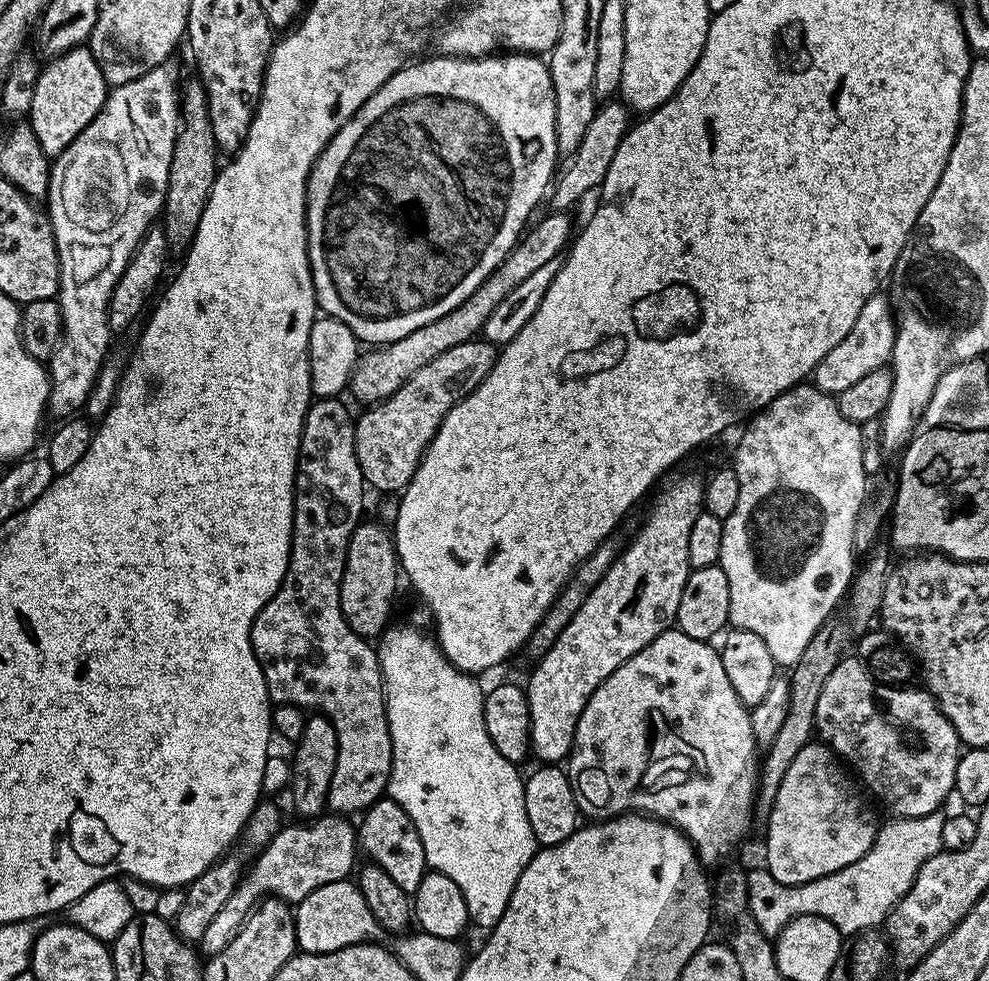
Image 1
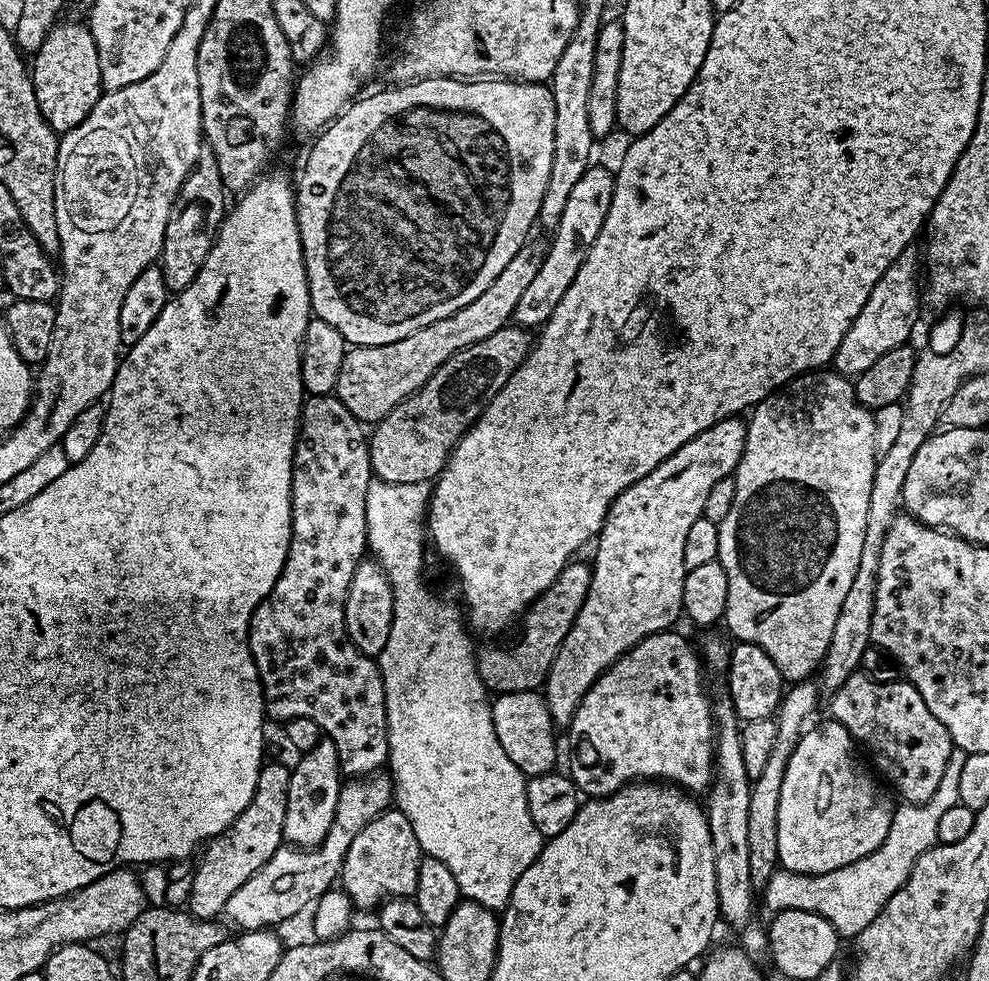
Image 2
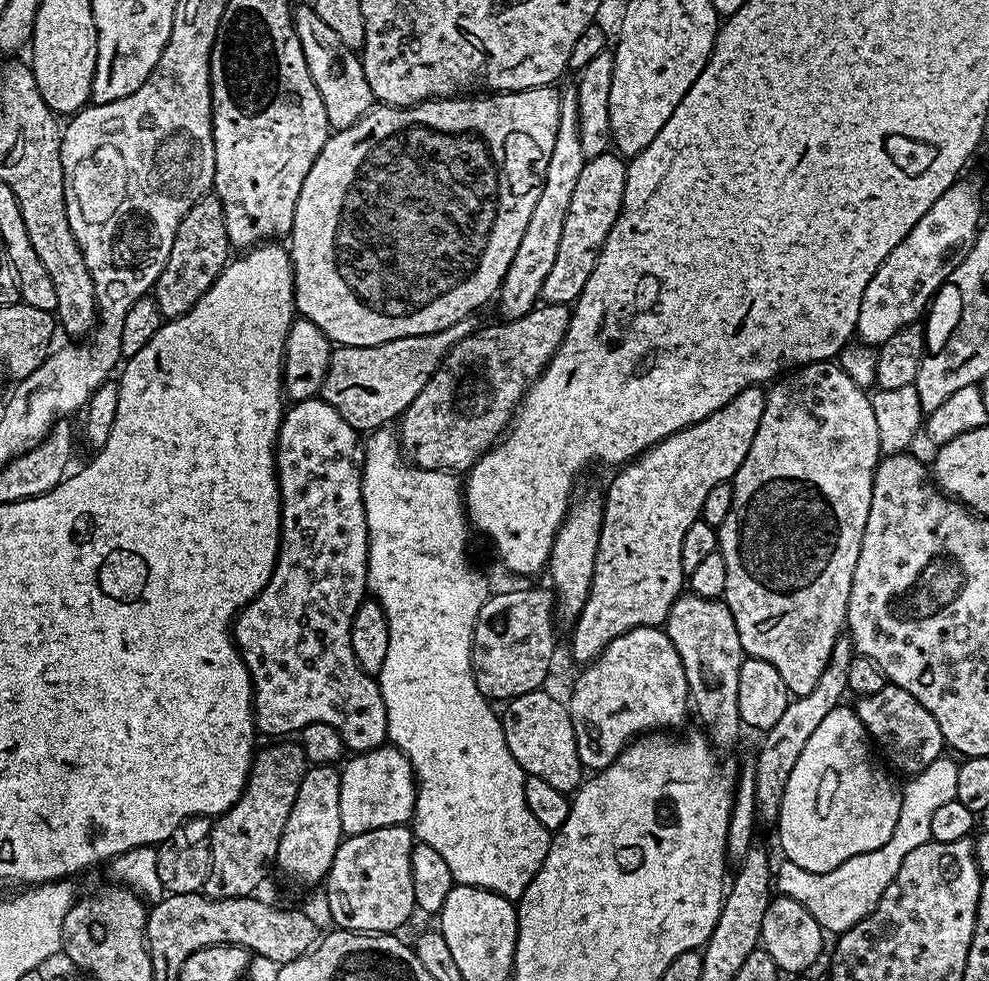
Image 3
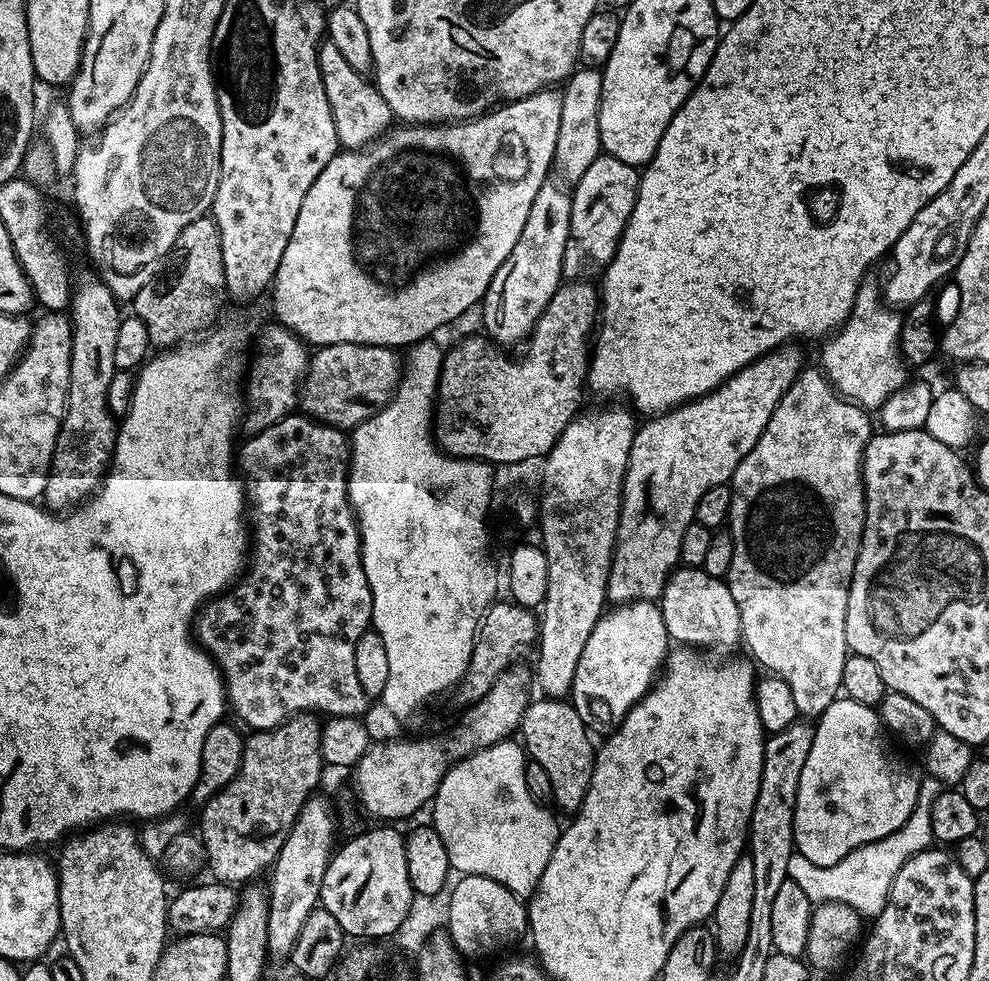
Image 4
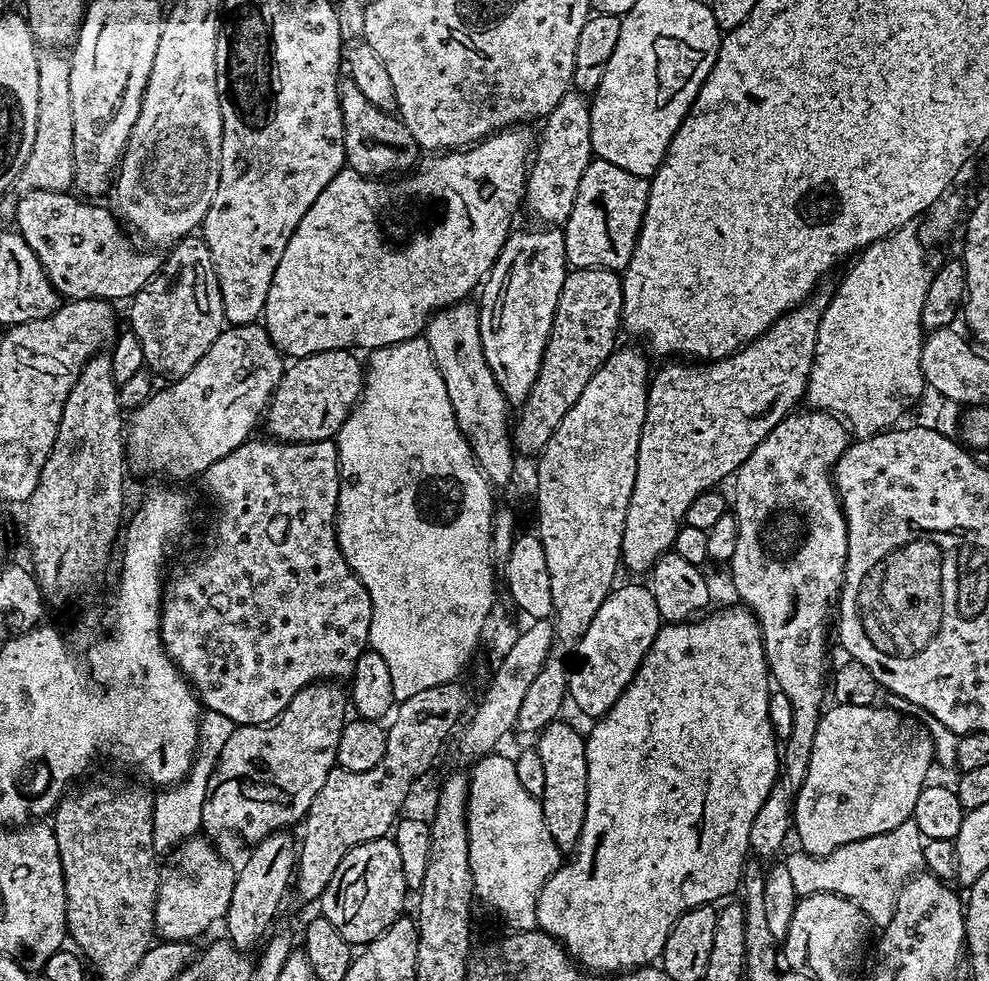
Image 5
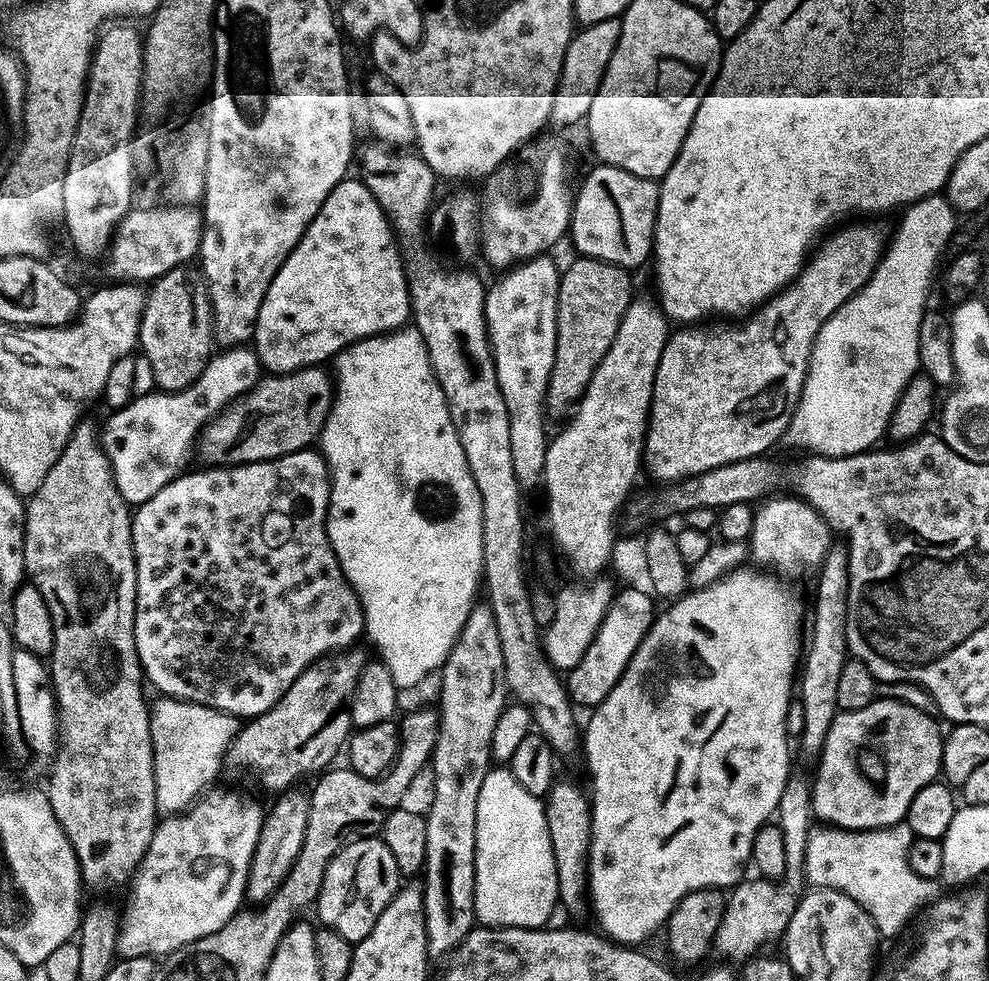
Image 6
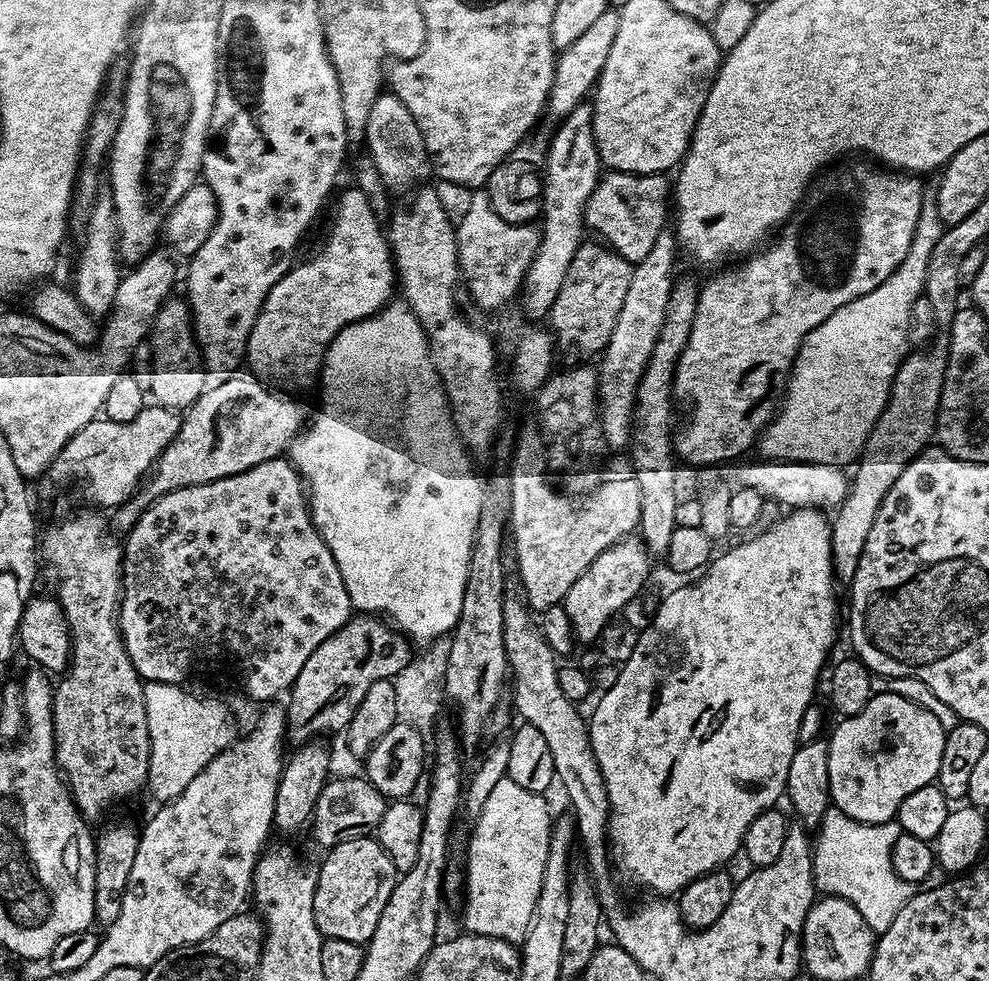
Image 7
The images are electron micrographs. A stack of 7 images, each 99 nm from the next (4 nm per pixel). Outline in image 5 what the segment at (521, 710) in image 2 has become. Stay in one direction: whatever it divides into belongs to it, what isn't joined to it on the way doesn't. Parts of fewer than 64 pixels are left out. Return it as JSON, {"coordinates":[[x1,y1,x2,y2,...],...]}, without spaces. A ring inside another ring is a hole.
{"coordinates":[[557,718,547,724,538,734,535,741,536,753,542,758,542,767,546,773,544,795,539,797,540,805,546,818,546,830,550,830,550,838,560,848,561,853,575,853,576,843,582,834,582,826,586,822,586,794,588,793,588,763,586,762,585,737,576,728,563,724]]}

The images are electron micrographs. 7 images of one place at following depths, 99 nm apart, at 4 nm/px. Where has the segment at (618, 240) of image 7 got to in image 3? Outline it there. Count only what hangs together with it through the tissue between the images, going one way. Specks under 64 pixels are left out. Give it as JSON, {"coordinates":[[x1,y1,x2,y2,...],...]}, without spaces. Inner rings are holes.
{"coordinates":[[609,150,601,156,585,159,582,174,574,186,574,195,570,198,570,210,566,210,566,226,562,226,562,239,558,241,554,267,550,274,546,274,546,282,542,282,540,300,543,303,575,305,622,210,627,173,625,161,615,151]]}

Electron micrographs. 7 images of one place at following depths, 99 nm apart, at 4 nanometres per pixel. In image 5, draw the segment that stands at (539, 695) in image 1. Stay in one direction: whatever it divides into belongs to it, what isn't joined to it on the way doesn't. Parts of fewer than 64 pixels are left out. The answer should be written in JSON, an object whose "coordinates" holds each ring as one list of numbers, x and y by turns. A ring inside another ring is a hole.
{"coordinates":[[823,290,813,292,811,297,805,300,803,304,790,309,783,316,779,316,757,340,752,340,733,356,711,362,668,362,665,363,668,364,665,368,660,368,657,372,655,369,648,386,646,422,642,426,642,438,638,442,638,466,634,478,634,490,630,494,630,506,626,510,626,526,624,527,622,546,620,547,620,559,625,569,628,567,632,572,651,573,652,567,658,562,658,558,675,545,678,530,684,524,686,510,690,510,690,502,694,502,694,498,698,498,698,494,715,489,727,476,729,479,736,473,742,466,742,462,746,462,746,458,750,458,754,446,758,446,758,442,762,442,762,438,766,438,766,434,770,434,770,430,774,430,774,426,778,426,778,422,782,422,782,418,786,418,793,412,799,405,796,404,799,400,803,401,805,399,808,391,808,375,814,362,814,346,818,342,818,322,826,310,829,299,830,296,827,291,825,293]]}

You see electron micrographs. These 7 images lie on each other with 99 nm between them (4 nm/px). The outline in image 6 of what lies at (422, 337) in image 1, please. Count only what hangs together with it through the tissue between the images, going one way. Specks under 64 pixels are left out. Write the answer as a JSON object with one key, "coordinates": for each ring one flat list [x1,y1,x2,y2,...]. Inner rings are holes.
{"coordinates":[[313,366,310,368,299,368,296,372,285,372,283,374,268,374,256,383,246,395,238,400,233,400,231,404,227,404,217,416,211,420,205,428,200,431,199,441,194,449,197,457,204,459,203,463,208,466,231,466,234,464,249,464,250,462,258,462,259,460,273,460,279,456,285,456,291,452,301,452,306,447,317,443,322,426,326,422,326,418,332,409,332,397,334,395,334,380,330,375,329,369,324,366]]}

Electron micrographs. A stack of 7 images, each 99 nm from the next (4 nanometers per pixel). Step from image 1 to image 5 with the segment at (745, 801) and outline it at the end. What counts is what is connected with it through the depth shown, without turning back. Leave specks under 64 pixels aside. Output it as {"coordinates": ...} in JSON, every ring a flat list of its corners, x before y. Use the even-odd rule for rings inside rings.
{"coordinates":[[643,583,622,584,613,587,602,606,598,606,598,614,594,614,586,634,582,634,574,649,580,657,576,664,574,660,568,677,568,696,578,711,591,718,606,715,614,702,618,702,662,626,658,602,654,602,651,588]]}

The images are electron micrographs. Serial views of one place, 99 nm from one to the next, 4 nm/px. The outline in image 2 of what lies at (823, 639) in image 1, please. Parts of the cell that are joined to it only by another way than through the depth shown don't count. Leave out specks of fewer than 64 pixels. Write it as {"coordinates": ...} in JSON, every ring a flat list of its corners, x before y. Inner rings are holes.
{"coordinates":[[811,679,793,683,785,691,774,717,778,730,778,738,774,738,774,750,770,750,770,759,767,760,762,774,752,781,747,839,750,850,750,882,757,890,765,888,768,880,776,873,780,862,778,858,778,802,782,799,782,778,786,774,790,754,794,754,797,742,806,731,806,725,813,719,811,716,816,712,820,696,822,697,821,689]]}

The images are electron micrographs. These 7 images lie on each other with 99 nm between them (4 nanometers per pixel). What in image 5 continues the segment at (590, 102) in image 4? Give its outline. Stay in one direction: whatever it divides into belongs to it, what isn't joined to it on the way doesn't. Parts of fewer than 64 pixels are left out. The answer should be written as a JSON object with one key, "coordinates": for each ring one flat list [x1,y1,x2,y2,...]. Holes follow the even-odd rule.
{"coordinates":[[569,90,567,94,562,98,562,102,558,102,558,106,554,106,554,110,543,121,544,133,539,133,538,143,534,148,534,163,531,165,528,174,528,184,524,188,524,204,526,208,529,208,534,215,537,216,537,221,543,222,548,226,562,226,570,218,570,210,574,210,574,198,578,198,578,182,582,182,582,174,586,174,586,166,594,159,594,153,592,150,592,143,590,142,590,100,585,93,579,90]]}

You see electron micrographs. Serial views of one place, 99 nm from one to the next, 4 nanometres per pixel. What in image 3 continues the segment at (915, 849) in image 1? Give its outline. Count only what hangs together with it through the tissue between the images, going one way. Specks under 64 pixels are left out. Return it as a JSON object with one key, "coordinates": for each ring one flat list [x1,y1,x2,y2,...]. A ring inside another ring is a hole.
{"coordinates":[[942,754,930,762,926,770,915,773,908,785,903,785,904,797,898,826,894,826,894,834,890,834,890,842,886,842,886,846,858,854,829,872,802,870,802,866,794,866,794,862,784,860,774,868,775,891,779,895,794,898,794,902,802,902,802,906,810,910,825,933,839,934,854,927,874,910,874,906,878,906,882,894,886,894,886,886,894,882,894,874,898,874,902,858,906,858,910,850,927,844,932,839,930,821,934,819,934,813,941,806,946,806,946,802,956,799,960,764,951,758,953,759,951,755]]}

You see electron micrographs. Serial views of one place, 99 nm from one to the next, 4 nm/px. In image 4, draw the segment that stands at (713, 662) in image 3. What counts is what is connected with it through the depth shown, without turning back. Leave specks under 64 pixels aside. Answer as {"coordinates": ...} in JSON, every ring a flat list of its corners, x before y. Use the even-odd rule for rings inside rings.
{"coordinates":[[680,566,673,570,658,603,668,639,677,645,693,650,713,648,716,652,728,652,741,643,738,602,734,602,727,583,721,577,706,574,703,567]]}

